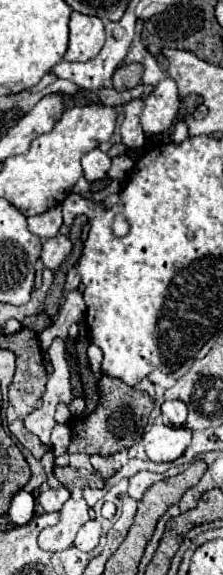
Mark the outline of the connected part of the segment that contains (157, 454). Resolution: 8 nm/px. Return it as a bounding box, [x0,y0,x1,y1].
[144,423,192,461]

